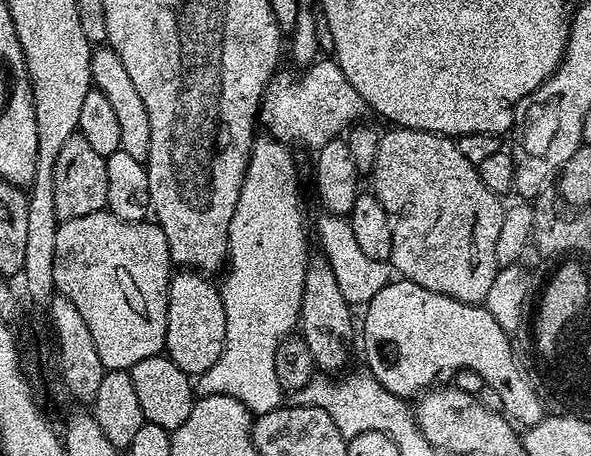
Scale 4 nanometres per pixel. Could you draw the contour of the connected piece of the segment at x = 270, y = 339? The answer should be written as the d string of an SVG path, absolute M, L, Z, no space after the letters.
M257 138L248 158L248 168L238 197L238 209L230 217L228 238L228 262L223 276L220 296L226 309L226 345L222 345L222 357L198 376L194 383L197 396L225 395L242 401L253 416L270 413L281 406L282 392L278 385L278 372L274 369L274 353L282 340L297 330L302 305L302 285L310 252L308 231L304 228L304 199L300 196L300 179L296 176L296 163L285 144L274 138Z

